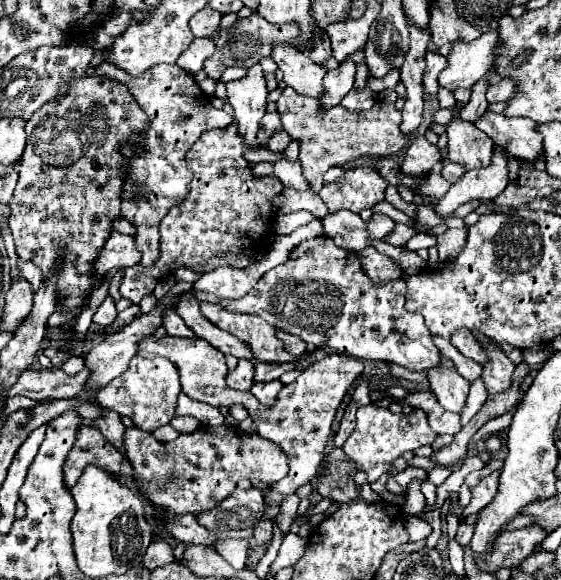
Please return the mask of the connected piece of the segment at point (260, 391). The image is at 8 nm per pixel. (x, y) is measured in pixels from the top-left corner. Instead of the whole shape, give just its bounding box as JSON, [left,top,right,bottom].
[250,380,282,406]

